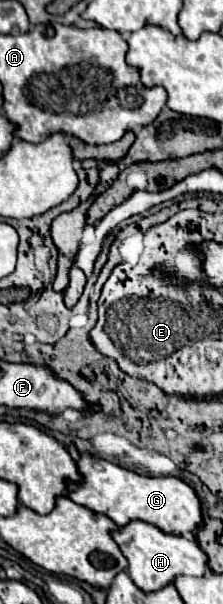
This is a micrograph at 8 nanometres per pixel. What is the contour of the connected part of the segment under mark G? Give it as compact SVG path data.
M81 454L77 468L83 476L83 484L71 484L69 498L75 504L81 504L97 514L109 516L117 526L127 526L133 520L143 520L157 526L165 534L177 536L195 534L203 526L201 500L191 486L175 476L143 476L91 454Z

